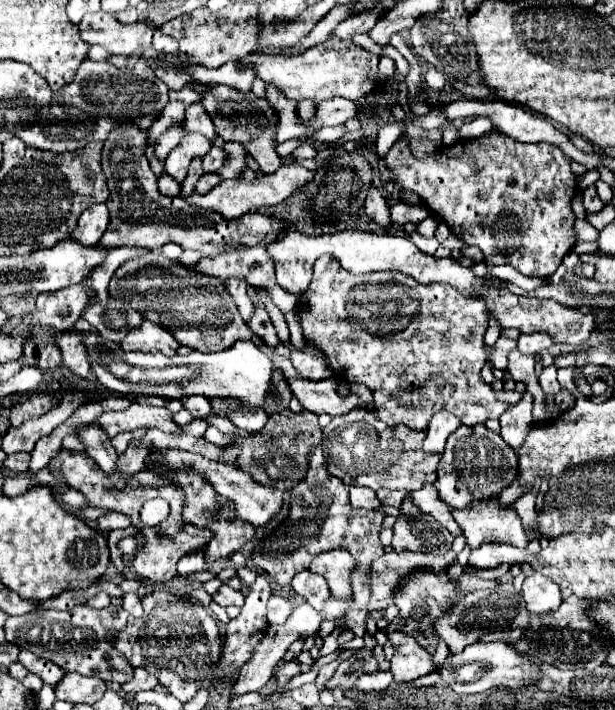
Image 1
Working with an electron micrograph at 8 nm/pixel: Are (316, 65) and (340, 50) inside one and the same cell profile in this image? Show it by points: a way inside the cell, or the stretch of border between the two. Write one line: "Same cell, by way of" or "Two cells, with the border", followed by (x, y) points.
Same cell, by way of (332, 63)

